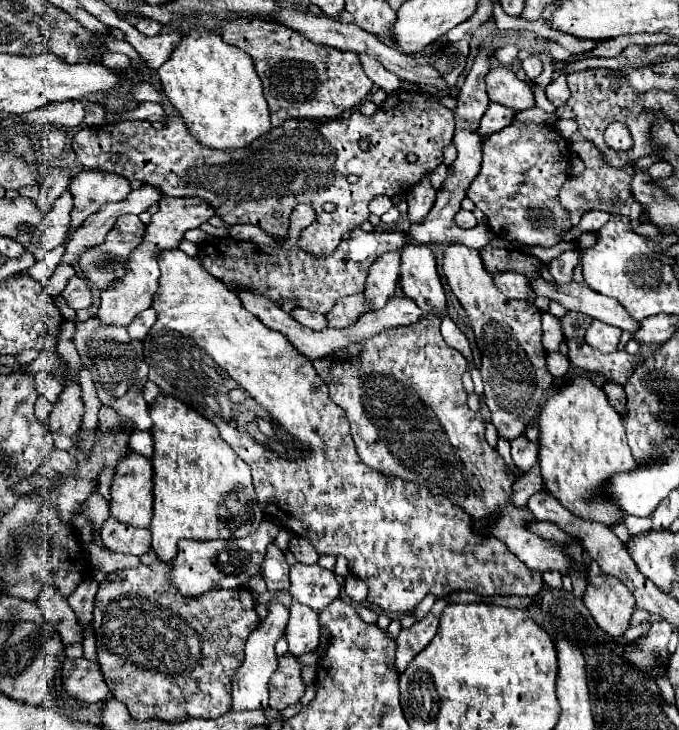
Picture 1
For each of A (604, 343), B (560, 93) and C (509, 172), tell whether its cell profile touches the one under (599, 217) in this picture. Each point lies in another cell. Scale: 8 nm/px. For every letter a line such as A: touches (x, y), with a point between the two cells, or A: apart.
A: apart
B: apart
C: touches (567, 232)

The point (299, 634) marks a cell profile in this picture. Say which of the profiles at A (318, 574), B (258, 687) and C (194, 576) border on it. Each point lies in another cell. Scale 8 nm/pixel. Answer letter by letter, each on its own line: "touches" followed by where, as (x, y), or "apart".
A: touches (306, 606)
B: touches (287, 622)
C: apart

